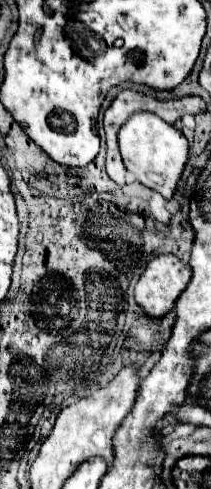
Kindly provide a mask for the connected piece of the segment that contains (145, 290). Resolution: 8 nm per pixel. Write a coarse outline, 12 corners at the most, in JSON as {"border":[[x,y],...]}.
{"border":[[174,254],[148,262],[134,300],[162,318],[192,270]]}

